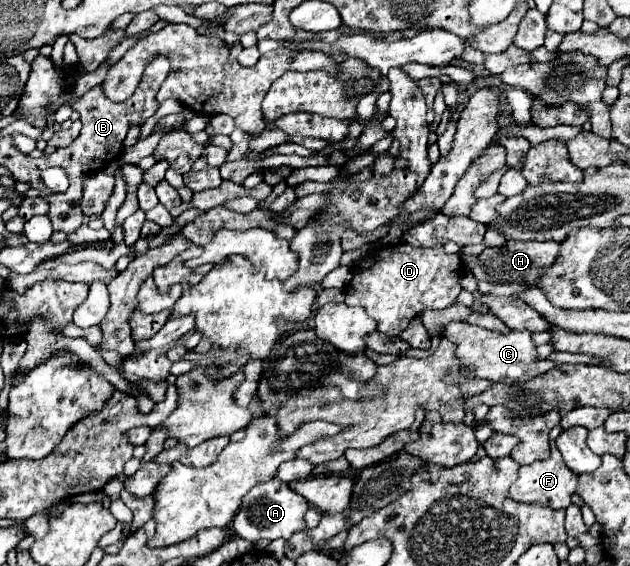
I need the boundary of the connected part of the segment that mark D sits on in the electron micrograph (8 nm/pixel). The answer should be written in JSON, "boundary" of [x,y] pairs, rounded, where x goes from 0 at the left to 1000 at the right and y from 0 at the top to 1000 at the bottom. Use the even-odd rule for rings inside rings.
{"boundary":[[[633,429],[583,451],[570,465],[557,500],[548,511],[548,535],[573,539],[583,557],[598,567],[598,585],[617,595],[633,595],[633,588],[643,585],[643,578],[662,553],[675,546],[706,546],[722,535],[732,514],[729,486],[729,451],[713,451],[700,433],[652,436],[646,429]]]}

